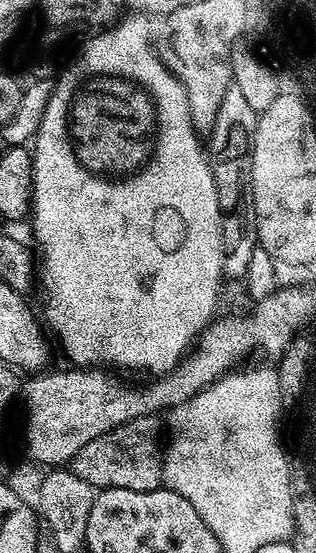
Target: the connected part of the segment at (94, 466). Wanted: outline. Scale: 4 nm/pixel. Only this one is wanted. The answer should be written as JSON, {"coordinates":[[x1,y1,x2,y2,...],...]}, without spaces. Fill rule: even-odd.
{"coordinates":[[157,415,136,417,99,435,99,439,91,439,91,443,87,443,87,447,83,447,83,451,73,457,71,468,75,475,79,475,79,479,87,479,87,483,91,483,97,491,155,491,162,488,165,479,162,418]]}

